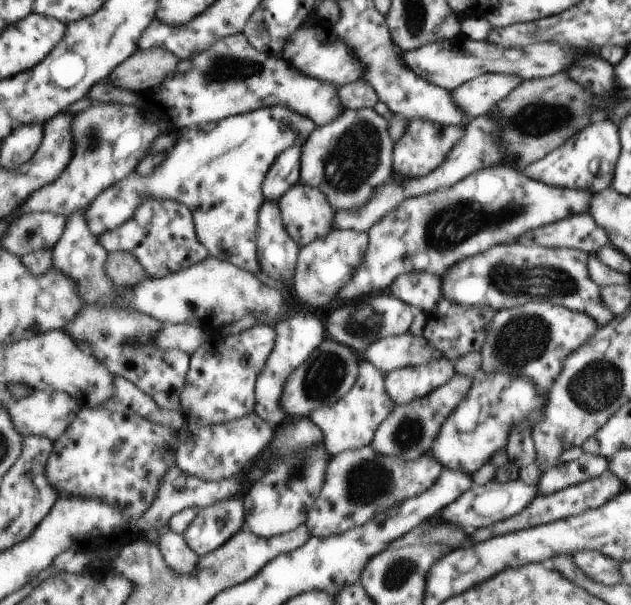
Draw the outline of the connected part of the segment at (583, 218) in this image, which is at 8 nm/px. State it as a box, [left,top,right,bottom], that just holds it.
[516,212,610,255]

